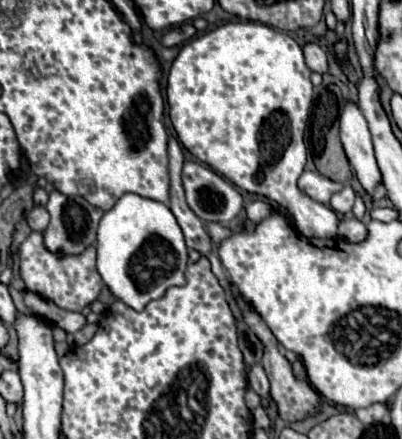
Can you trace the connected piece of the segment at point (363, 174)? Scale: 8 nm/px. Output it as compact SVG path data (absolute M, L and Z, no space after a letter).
M350 99L346 101L344 111L340 115L340 137L342 137L344 151L348 155L350 165L356 171L360 185L374 199L382 199L386 195L386 189L382 187L380 169L374 159L374 147L372 147L368 123L362 111L358 109L358 105Z

